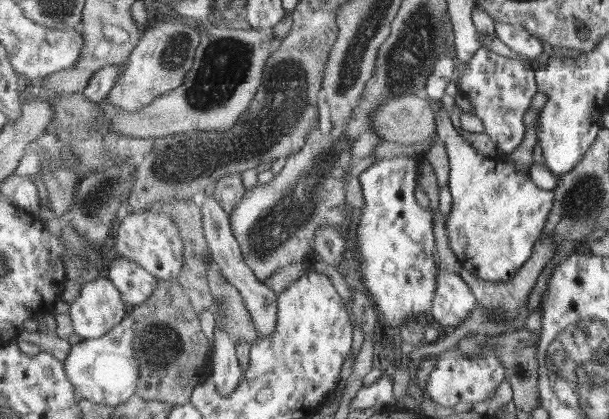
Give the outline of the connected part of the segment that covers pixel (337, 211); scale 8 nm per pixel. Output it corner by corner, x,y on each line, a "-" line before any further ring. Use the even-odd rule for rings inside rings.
333,126
329,134
324,134
322,128
314,128
312,134
308,135
306,144
294,154
291,154
286,159
286,163
282,170
269,182
266,184
257,183
250,190
247,190
244,199
236,206
234,213
231,214
231,227
233,228
235,237
240,243
241,249
243,250
246,262
255,270
255,275
263,282
267,278
270,278
274,272
277,272
281,268
287,268
292,264
296,263
308,263
309,262
309,252
315,250
315,238
316,233
323,224
331,226
338,230
338,226
344,226
342,222
348,220
348,208
346,208
346,188
348,188
348,181
350,177
346,177
346,174
350,172
350,166
355,161
353,152
351,151
351,144
347,140
345,135
345,129
339,129

